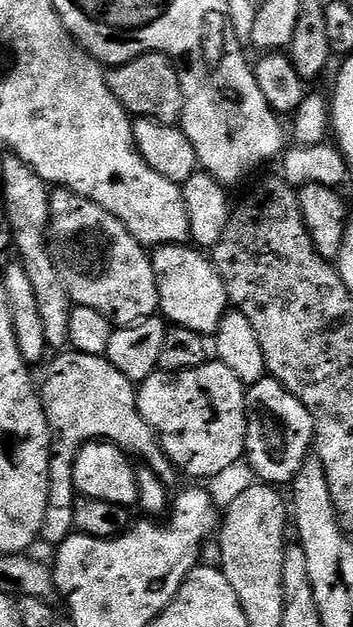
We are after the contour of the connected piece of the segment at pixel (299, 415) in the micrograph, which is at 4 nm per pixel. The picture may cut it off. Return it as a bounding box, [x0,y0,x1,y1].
[244,376,316,484]

